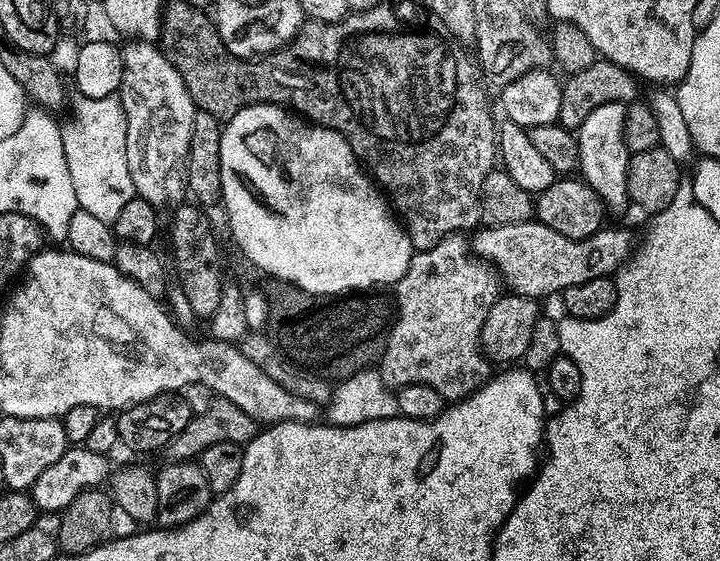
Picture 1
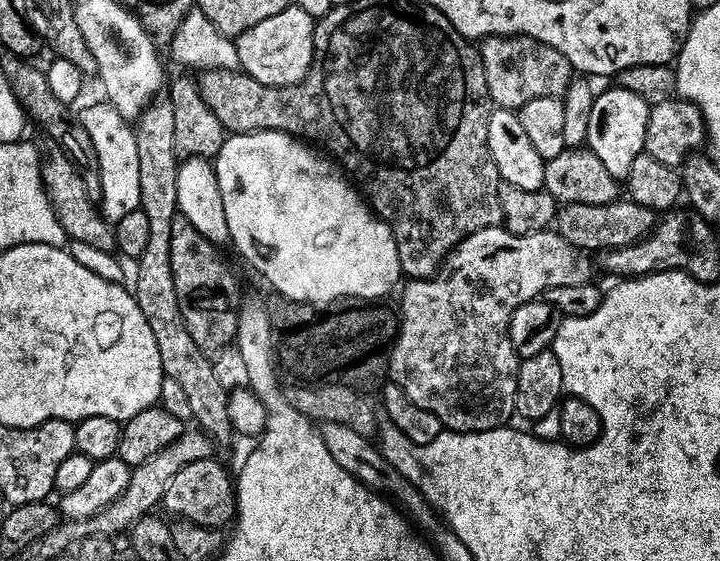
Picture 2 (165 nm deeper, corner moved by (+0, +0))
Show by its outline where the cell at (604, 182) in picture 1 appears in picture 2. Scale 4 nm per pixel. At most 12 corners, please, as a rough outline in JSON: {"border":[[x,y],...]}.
{"border":[[619,86],[595,97],[586,147],[617,178],[644,151],[649,107]]}

